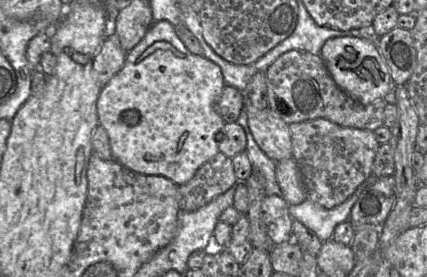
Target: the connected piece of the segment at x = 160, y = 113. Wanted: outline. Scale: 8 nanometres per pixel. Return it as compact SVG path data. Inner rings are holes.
M166 20L153 22L142 40L127 54L123 68L102 88L97 100L99 124L107 132L113 159L135 173L163 176L178 186L187 183L202 165L219 153L218 134L225 122L219 114L217 106L225 85L220 67L204 56L191 53L180 40L175 27L170 22Z

